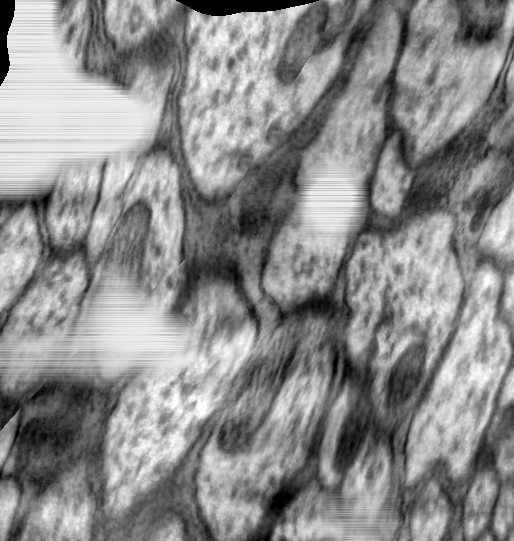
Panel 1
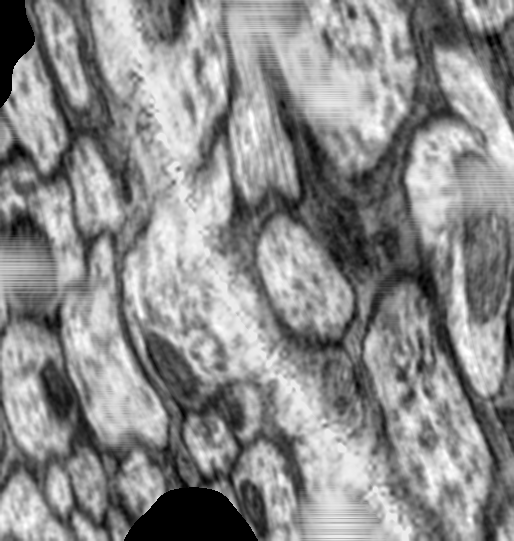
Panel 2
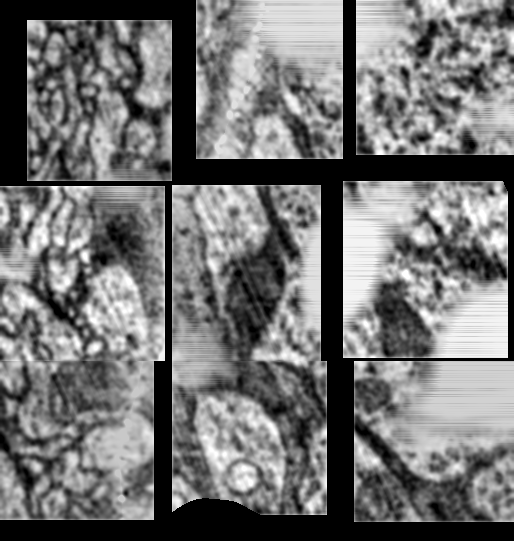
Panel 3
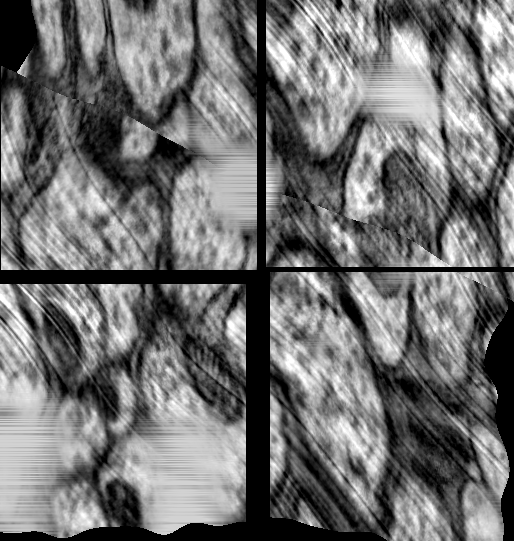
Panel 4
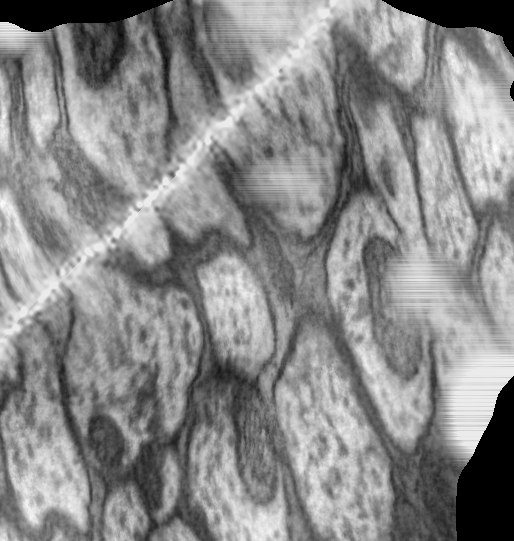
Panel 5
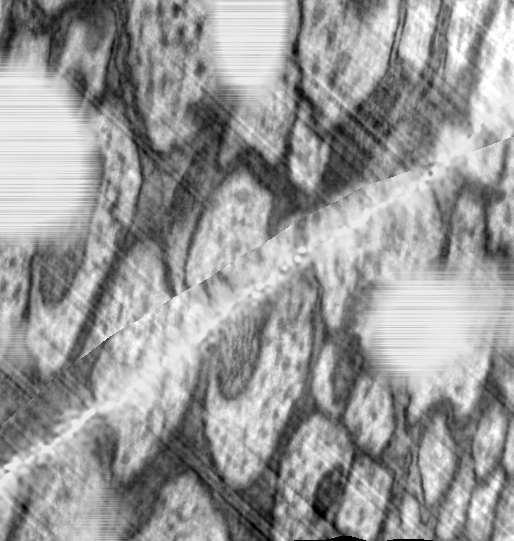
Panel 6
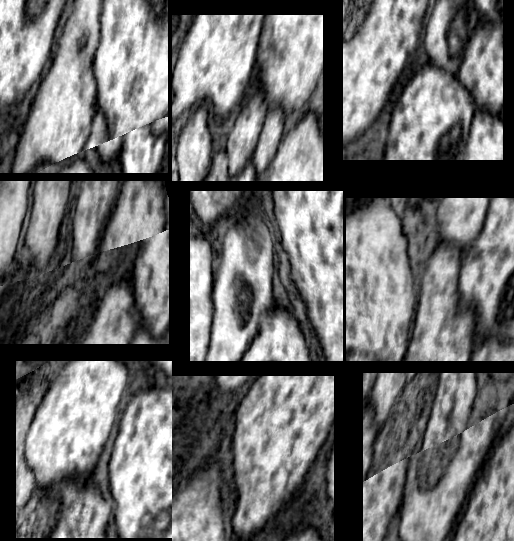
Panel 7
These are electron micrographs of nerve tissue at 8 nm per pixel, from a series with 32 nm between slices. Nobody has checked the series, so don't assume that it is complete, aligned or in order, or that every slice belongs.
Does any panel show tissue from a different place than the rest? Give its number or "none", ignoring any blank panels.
3

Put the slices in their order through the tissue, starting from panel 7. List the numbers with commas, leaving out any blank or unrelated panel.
7, 6, 5, 1, 4, 2

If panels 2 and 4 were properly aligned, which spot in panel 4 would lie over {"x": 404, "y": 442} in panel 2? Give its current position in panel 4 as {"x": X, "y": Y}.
{"x": 309, "y": 412}

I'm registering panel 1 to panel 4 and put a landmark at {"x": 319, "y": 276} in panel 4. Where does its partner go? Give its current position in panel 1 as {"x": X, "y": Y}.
{"x": 194, "y": 317}

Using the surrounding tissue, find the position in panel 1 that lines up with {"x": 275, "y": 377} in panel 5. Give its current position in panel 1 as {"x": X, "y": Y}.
{"x": 257, "y": 312}

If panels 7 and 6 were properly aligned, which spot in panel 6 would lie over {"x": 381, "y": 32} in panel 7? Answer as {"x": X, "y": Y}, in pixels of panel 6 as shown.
{"x": 267, "y": 384}

